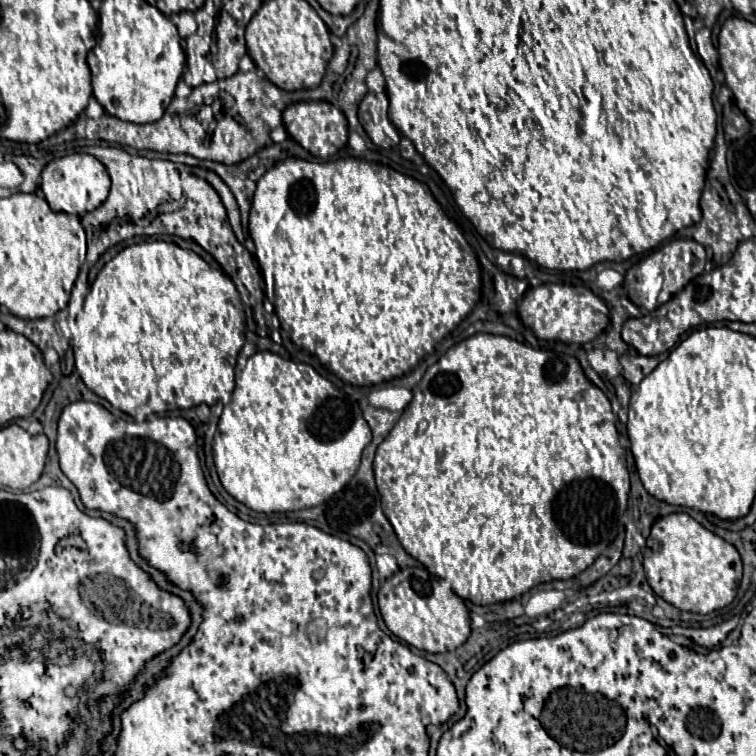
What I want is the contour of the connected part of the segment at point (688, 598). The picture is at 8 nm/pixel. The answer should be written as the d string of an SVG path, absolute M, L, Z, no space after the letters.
M682 512L664 516L652 526L644 550L644 570L650 588L662 600L678 610L708 614L734 600L742 578L742 560L732 544Z

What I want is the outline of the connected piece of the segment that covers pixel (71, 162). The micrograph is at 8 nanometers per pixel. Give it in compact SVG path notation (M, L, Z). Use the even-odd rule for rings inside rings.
M68 154L46 164L46 168L42 170L42 192L52 210L82 216L86 212L96 210L108 198L110 176L104 164L100 164L100 160L96 160L94 156Z

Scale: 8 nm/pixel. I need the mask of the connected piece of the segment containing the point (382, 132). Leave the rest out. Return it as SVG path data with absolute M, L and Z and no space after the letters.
M368 92L362 98L358 108L358 120L376 146L388 148L400 142L400 132L388 120L388 100L384 92L382 94Z

